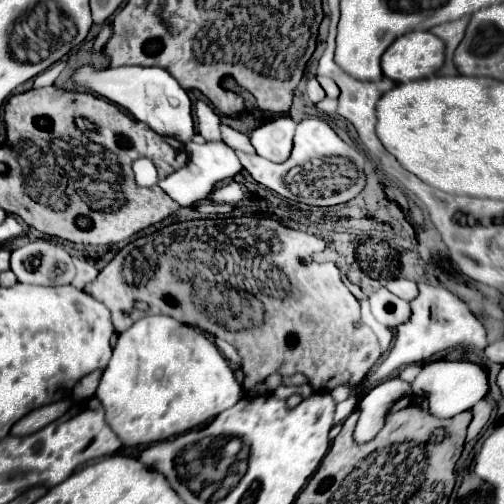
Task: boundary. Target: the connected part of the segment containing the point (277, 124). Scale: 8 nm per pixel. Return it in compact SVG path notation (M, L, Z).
M281 115L273 121L259 125L249 135L249 139L257 155L273 163L283 163L293 147L293 129L295 129L295 121L289 115Z

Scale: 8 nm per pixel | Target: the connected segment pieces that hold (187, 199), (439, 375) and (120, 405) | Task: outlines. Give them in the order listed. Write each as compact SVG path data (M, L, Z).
M223 141L205 143L205 145L193 143L193 145L189 147L189 161L187 161L187 165L185 165L183 169L171 173L171 175L165 177L163 181L159 181L159 187L161 187L163 191L167 191L167 195L169 195L171 199L175 199L181 207L191 207L195 201L205 199L205 197L213 191L215 183L219 183L219 181L223 181L223 179L233 179L241 169L243 169L243 167L241 167L241 163L237 161L235 151L233 151L229 145L225 145Z
M441 359L441 361L431 361L431 363L423 365L421 373L411 383L411 391L413 391L413 395L421 395L427 399L431 415L453 417L461 411L467 411L479 399L483 399L489 391L489 385L487 385L487 375L485 375L483 367L479 367L475 363L467 363L467 361Z
M153 315L139 319L119 335L95 395L103 403L107 425L113 429L113 433L117 433L123 447L133 447L165 441L169 437L191 431L227 407L233 407L243 397L243 387L235 381L227 359L219 355L219 349L205 337L203 331L191 325L183 325L167 315Z

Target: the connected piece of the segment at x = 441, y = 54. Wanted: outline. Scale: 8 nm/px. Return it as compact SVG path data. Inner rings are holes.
M429 31L399 37L381 57L381 71L397 83L435 75L445 61L445 43Z

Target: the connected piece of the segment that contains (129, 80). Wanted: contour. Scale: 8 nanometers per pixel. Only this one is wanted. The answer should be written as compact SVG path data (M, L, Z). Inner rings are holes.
M81 67L75 71L73 81L89 91L121 105L129 111L137 121L149 125L155 133L163 137L175 137L181 143L189 143L193 137L193 117L191 117L191 101L187 91L165 71L159 67L109 67L103 71L91 71L91 67Z

